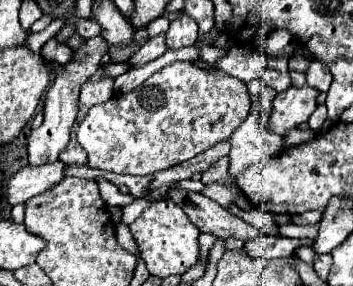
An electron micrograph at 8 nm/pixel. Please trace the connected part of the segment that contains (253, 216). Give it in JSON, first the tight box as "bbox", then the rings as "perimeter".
{"bbox":[229,206,281,236],"perimeter":[[[237,206],[229,208],[229,212],[235,212],[239,214],[239,218],[243,218],[245,222],[253,224],[257,230],[261,230],[263,234],[269,234],[269,236],[281,236],[279,234],[279,226],[273,222],[271,214],[269,212],[263,212],[263,210],[241,210]]]}

